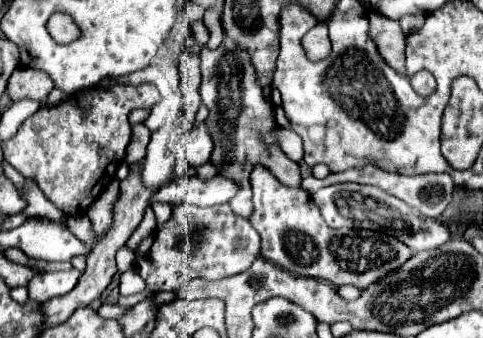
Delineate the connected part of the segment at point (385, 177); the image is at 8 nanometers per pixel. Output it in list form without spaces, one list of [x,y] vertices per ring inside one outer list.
[[[364,165],[364,167],[354,167],[354,169],[348,169],[348,171],[342,171],[342,173],[330,173],[328,177],[324,179],[316,179],[316,177],[306,177],[302,179],[302,189],[306,189],[308,193],[316,193],[318,189],[322,187],[328,187],[328,185],[336,185],[336,183],[346,183],[346,181],[352,181],[352,183],[364,183],[364,185],[374,185],[374,187],[380,187],[382,191],[406,201],[410,207],[418,209],[422,215],[426,217],[440,217],[442,211],[448,207],[450,199],[452,199],[452,191],[454,191],[454,181],[448,173],[426,173],[426,175],[400,175],[400,173],[390,173],[390,171],[384,171],[376,165]]]

